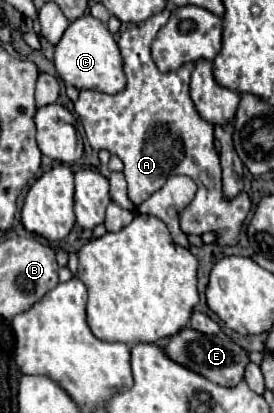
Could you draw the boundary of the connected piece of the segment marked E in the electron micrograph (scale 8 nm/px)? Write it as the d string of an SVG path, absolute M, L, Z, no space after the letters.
M190 328L180 330L178 336L174 336L168 342L166 352L168 352L168 356L172 356L172 360L184 364L186 368L190 368L194 372L200 372L204 378L208 378L220 386L226 386L226 388L232 388L238 382L242 382L244 370L250 364L250 356L246 354L246 350L240 344L236 344L234 340L230 340L228 336L224 336L224 334L208 336L208 334L190 330Z

